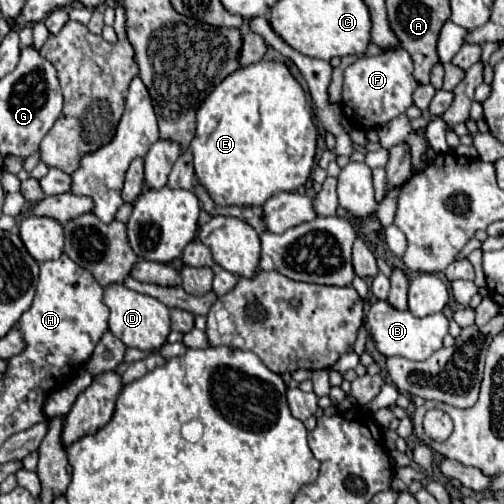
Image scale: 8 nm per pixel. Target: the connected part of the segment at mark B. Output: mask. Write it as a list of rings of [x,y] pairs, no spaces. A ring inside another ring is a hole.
[[[377,299],[373,305],[369,305],[365,319],[367,319],[369,335],[375,343],[375,349],[381,355],[385,355],[385,357],[399,355],[399,357],[413,359],[413,361],[425,361],[431,353],[441,349],[443,337],[447,335],[447,327],[449,327],[449,321],[443,313],[433,313],[433,315],[419,319],[419,317],[411,315],[409,309],[399,311],[389,301],[381,301],[381,299]]]

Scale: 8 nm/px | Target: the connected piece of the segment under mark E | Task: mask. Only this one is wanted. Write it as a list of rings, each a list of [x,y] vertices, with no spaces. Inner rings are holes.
[[[259,61],[253,63],[249,67],[241,67],[235,73],[231,73],[229,77],[225,77],[211,93],[209,97],[203,101],[203,105],[197,111],[197,133],[191,141],[191,153],[195,157],[195,175],[197,181],[207,189],[207,193],[211,195],[211,199],[225,207],[225,205],[263,205],[269,197],[281,193],[281,191],[297,191],[299,187],[305,185],[311,174],[311,167],[315,163],[315,154],[317,149],[318,132],[313,122],[313,107],[307,103],[305,91],[301,89],[301,85],[295,81],[295,77],[289,73],[289,69],[283,63],[277,61]]]

